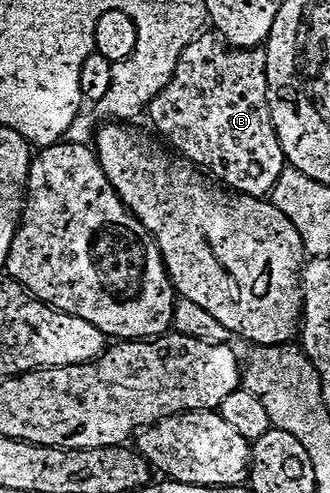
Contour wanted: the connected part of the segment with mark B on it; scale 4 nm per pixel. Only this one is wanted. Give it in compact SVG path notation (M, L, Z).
M200 32L187 44L185 51L181 51L181 59L171 72L171 78L145 113L151 116L156 131L176 154L184 153L179 155L236 194L266 198L285 168L285 158L267 106L267 55L262 48L228 47L214 32Z

